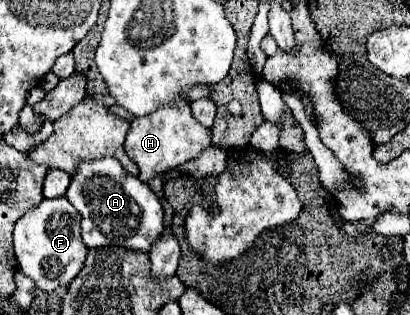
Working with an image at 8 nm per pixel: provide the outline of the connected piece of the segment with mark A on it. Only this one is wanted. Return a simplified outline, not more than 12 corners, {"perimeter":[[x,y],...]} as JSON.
{"perimeter":[[113,157],[81,159],[67,199],[87,249],[149,251],[151,187]]}

